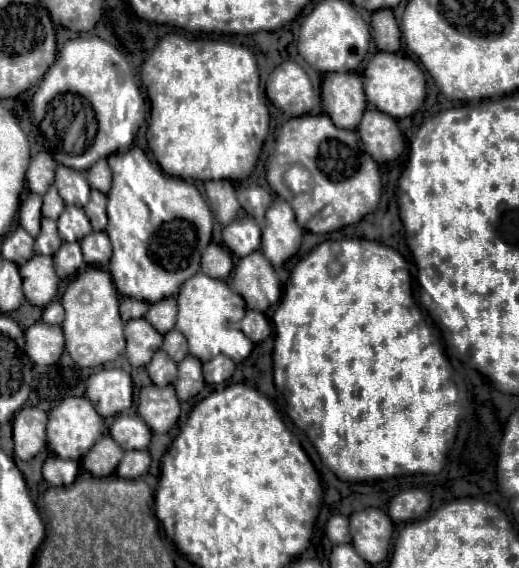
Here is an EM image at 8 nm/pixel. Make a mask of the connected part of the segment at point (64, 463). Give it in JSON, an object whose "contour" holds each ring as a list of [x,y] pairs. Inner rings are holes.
{"contour":[[[50,456],[42,466],[42,476],[52,486],[68,486],[79,474],[80,463],[74,460],[62,460],[58,456]]]}

